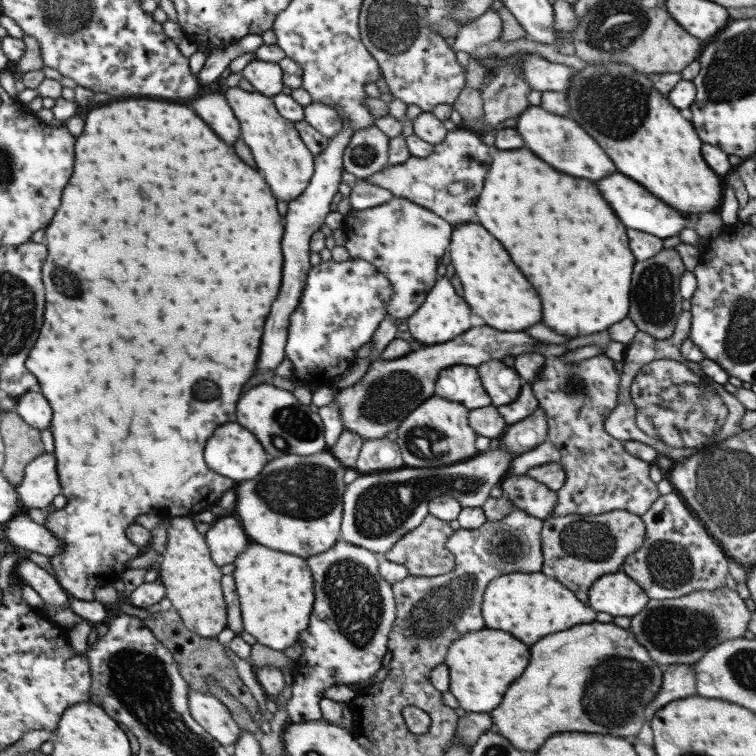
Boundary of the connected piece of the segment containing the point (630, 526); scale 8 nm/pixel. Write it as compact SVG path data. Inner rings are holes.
M613 510L599 515L569 514L550 516L543 521L541 572L556 578L588 604L588 589L602 575L621 570L626 558L640 550L645 541L645 524L641 517L627 510Z

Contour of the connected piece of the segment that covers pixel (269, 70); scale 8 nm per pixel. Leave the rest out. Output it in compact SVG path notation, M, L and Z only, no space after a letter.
M256 58L249 62L241 73L260 94L267 97L280 94L285 86L279 63L265 62Z

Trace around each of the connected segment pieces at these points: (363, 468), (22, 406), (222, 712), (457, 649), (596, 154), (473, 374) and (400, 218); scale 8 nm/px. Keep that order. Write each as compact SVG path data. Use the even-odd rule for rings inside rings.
M384 437L382 440L363 440L355 468L360 472L376 472L404 466L397 442Z
M37 388L17 397L15 411L22 420L38 431L50 429L52 408L48 406L48 400L40 394L40 390Z
M190 690L189 711L194 720L223 747L234 746L242 729L232 718L227 706L211 694Z
M502 630L468 632L458 642L452 642L446 664L450 668L450 688L460 707L468 712L490 713L500 706L502 696L528 666L530 650L518 638Z
M530 105L517 117L518 132L524 142L538 158L552 164L552 168L566 172L570 176L588 178L588 180L602 180L616 172L614 162L606 156L606 152L586 134L586 130L580 130L580 125L569 116L552 114L544 110L540 105ZM570 132L570 142L568 142Z
M454 365L442 369L434 382L434 394L460 403L470 411L492 405L475 366Z
M394 197L374 208L352 210L342 229L347 236L344 247L351 258L370 262L391 282L394 294L387 306L388 316L408 318L419 309L442 273L441 260L449 250L453 227L425 207Z

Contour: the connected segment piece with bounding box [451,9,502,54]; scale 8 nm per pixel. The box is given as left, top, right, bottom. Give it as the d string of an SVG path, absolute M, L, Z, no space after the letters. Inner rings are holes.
M489 9L480 18L462 24L455 40L451 41L452 51L471 54L478 46L496 40L502 34L502 17L498 11Z

